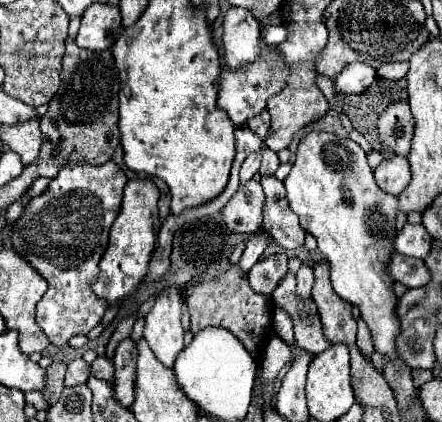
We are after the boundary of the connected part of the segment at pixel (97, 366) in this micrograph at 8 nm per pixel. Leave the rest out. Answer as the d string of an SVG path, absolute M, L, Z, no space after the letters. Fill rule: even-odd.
M97 357L91 363L91 375L97 379L105 379L107 383L113 383L113 363L107 357Z

